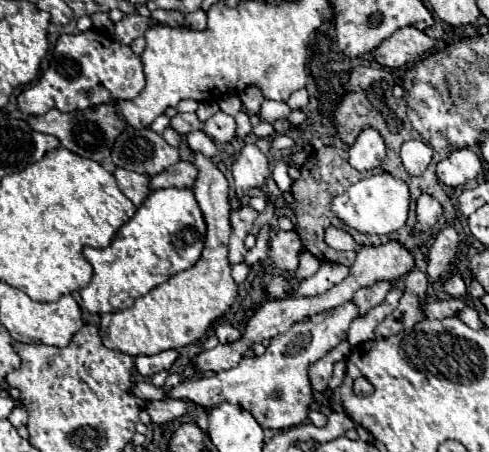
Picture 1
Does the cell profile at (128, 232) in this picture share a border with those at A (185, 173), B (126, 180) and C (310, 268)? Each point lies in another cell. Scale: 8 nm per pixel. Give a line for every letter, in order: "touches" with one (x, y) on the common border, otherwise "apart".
A: touches (171, 187)
B: touches (143, 199)
C: apart

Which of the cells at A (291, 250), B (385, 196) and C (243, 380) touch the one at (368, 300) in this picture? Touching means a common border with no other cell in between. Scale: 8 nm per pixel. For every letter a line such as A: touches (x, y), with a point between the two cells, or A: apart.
A: apart
B: apart
C: touches (356, 305)

